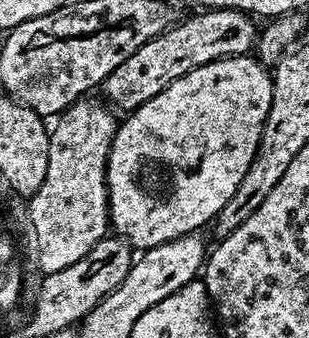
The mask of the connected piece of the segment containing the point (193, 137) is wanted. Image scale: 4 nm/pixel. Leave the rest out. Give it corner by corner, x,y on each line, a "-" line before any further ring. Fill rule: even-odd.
249,54
233,55
227,59
217,59
208,65
200,65
189,71
184,77
172,81
168,89
156,93
152,101
144,101
135,111
129,112
119,122
118,132
110,146
110,156
106,162
106,195
110,199
110,222
113,234
119,239
126,240
134,249
145,249
155,247
161,243
167,243
178,239
181,235
188,235
197,232
211,222
228,205
232,193
236,193
236,185
244,181
244,173
248,173
248,165
252,165
252,157
256,157
258,142
262,136
262,126
268,117
268,109
272,105
272,89
274,81
271,72
257,58

